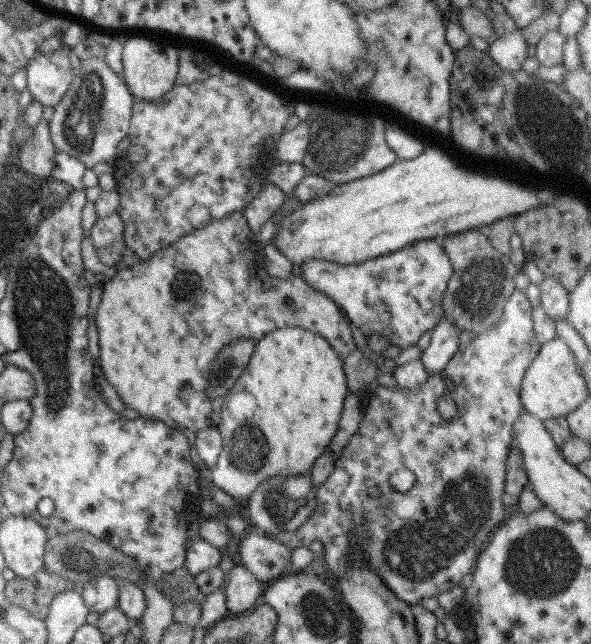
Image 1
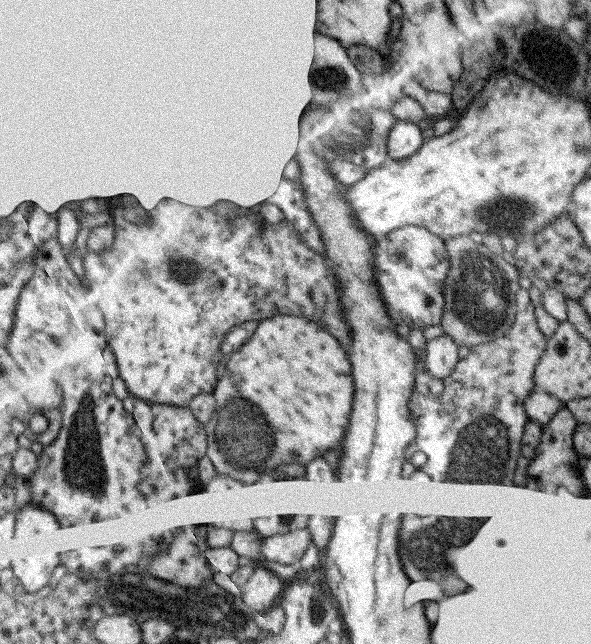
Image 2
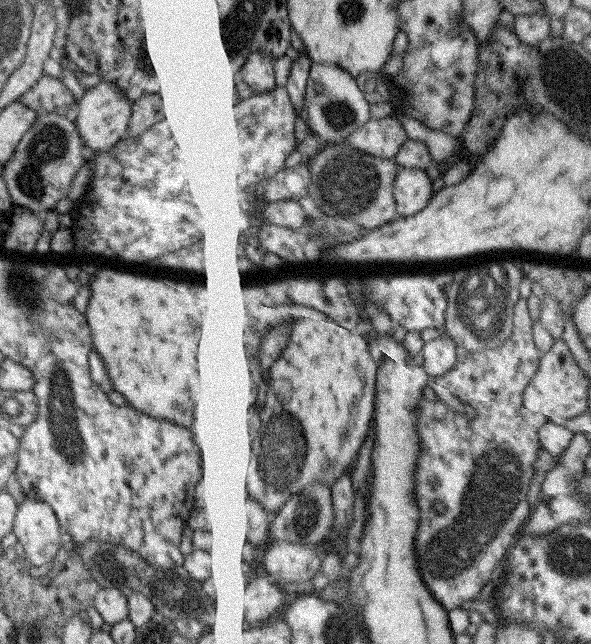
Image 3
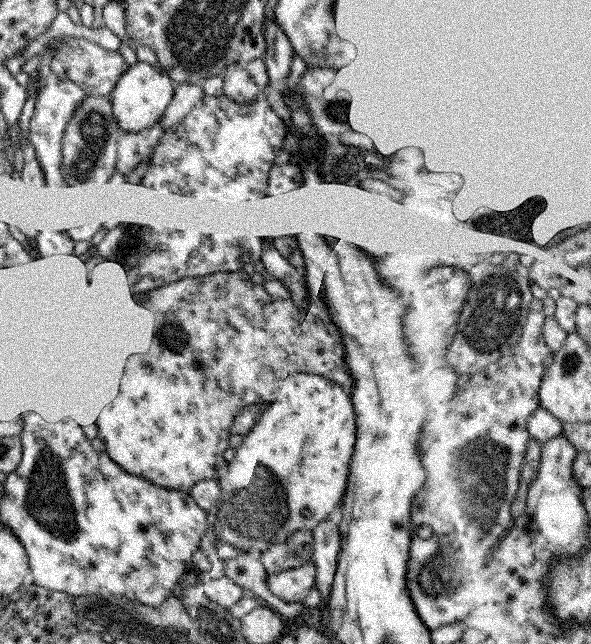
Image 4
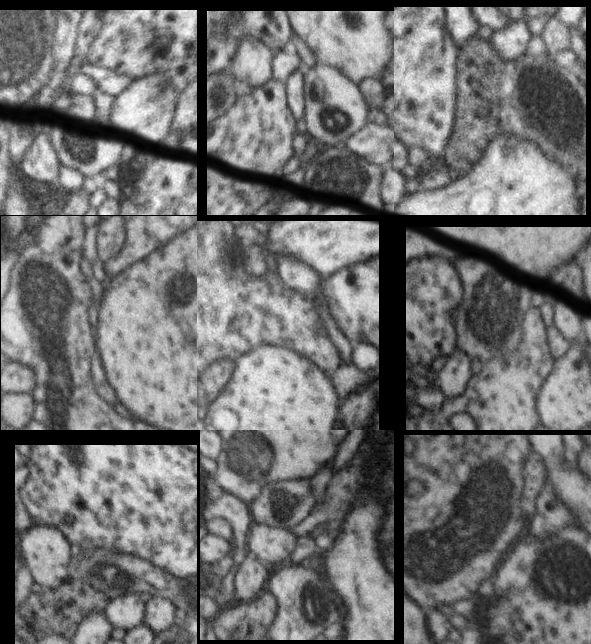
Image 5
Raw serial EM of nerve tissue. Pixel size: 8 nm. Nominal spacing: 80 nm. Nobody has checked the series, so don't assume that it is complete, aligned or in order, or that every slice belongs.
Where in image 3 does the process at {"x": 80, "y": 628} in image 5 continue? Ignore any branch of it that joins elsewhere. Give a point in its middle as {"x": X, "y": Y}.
{"x": 76, "y": 636}

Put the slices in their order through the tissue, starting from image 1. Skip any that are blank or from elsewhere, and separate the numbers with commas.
1, 5, 3, 2, 4

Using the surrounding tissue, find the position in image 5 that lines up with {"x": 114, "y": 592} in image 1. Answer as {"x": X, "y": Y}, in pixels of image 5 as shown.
{"x": 138, "y": 603}

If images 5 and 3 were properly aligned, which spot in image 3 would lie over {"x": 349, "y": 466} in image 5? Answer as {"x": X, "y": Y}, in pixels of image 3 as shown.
{"x": 369, "y": 461}

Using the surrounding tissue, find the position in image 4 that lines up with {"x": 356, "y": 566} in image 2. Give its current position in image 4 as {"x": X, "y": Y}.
{"x": 360, "y": 602}

